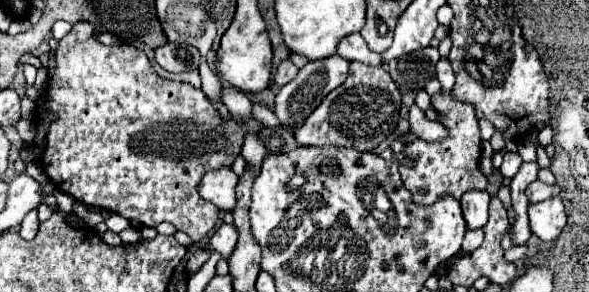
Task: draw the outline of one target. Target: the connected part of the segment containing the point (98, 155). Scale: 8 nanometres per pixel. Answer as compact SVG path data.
M77 22L71 32L61 38L55 52L57 68L49 76L45 90L49 110L57 120L47 128L47 144L41 164L49 182L77 202L117 212L143 226L155 228L161 222L171 222L177 230L189 234L193 242L199 242L219 222L217 208L201 200L197 192L201 178L209 170L231 166L241 154L247 134L257 134L271 154L279 154L285 144L279 134L263 132L261 122L253 114L245 118L245 122L237 122L233 116L221 118L203 90L185 82L159 78L153 72L147 54L133 44L99 44L89 22Z

